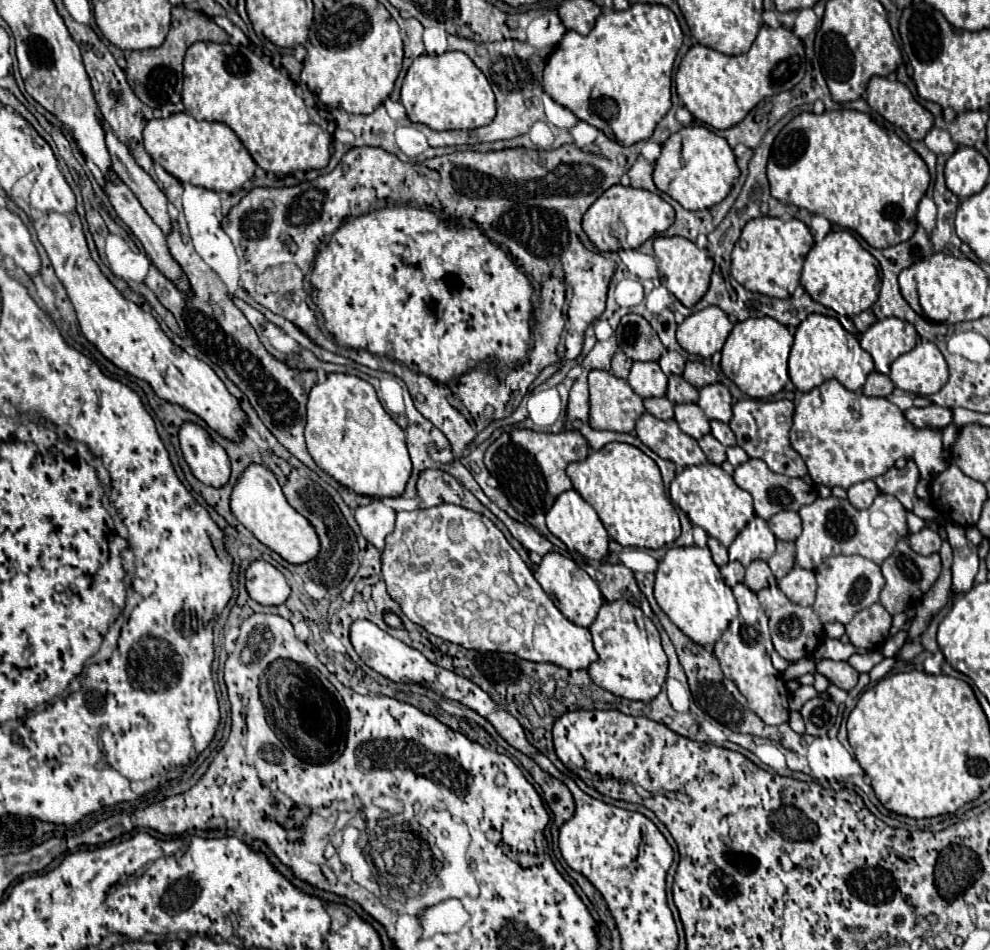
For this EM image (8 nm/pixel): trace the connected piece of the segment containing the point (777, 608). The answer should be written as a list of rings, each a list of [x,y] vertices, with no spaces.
[[[765,587],[765,589],[757,591],[757,597],[759,597],[759,603],[761,603],[761,607],[765,609],[765,613],[769,617],[769,629],[771,629],[775,651],[791,663],[799,661],[803,657],[813,657],[815,647],[823,639],[823,623],[819,621],[815,609],[789,601],[779,591],[779,587]]]

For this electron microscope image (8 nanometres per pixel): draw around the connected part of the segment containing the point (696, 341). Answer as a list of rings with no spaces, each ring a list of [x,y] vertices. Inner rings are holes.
[[[705,307],[703,311],[691,313],[677,327],[679,345],[693,355],[711,357],[721,351],[727,335],[731,333],[733,323],[719,307]]]

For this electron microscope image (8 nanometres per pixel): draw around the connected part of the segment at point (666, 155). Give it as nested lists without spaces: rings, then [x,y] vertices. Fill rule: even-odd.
[[[691,125],[673,133],[663,143],[661,157],[655,161],[653,181],[659,191],[667,193],[683,207],[691,211],[703,211],[721,203],[727,197],[737,175],[739,167],[729,143],[703,125]]]

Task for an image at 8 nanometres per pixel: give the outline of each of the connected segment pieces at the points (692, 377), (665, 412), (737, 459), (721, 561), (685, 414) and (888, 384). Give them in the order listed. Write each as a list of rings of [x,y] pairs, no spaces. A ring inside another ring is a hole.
[[[691,361],[691,363],[685,365],[683,379],[689,381],[693,387],[701,389],[701,387],[705,387],[709,383],[715,383],[717,381],[717,373],[711,367],[705,367],[701,361]]]
[[[651,397],[651,399],[645,399],[645,409],[657,417],[657,419],[671,419],[671,411],[673,411],[673,403],[667,399],[667,397]]]
[[[733,445],[733,447],[729,447],[729,449],[727,449],[727,461],[729,461],[733,467],[737,467],[737,465],[745,463],[747,459],[749,459],[749,457],[747,457],[747,453],[745,453],[741,447]]]
[[[709,537],[707,547],[711,549],[711,553],[713,553],[713,561],[715,561],[719,567],[727,563],[727,547],[723,547],[723,545],[721,545],[717,539],[713,539],[713,537]]]
[[[685,403],[675,405],[675,421],[679,423],[681,431],[691,435],[693,439],[701,439],[711,431],[709,419],[703,415],[701,407],[697,403]]]
[[[873,371],[867,377],[867,383],[863,385],[863,393],[869,397],[889,397],[893,393],[895,385],[887,375],[881,375],[877,371]]]

